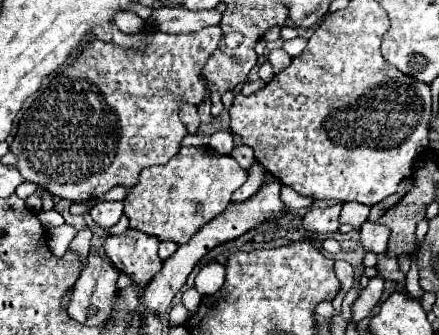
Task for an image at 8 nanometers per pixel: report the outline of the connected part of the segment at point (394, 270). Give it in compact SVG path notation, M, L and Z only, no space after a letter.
M377 255L377 269L383 275L385 281L395 281L395 283L405 283L405 275L399 269L397 257L388 257L387 255Z

